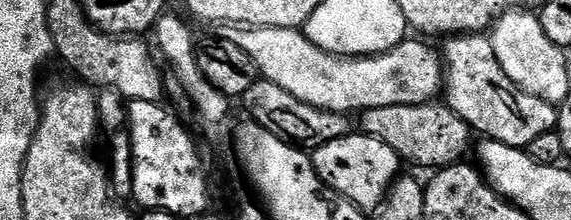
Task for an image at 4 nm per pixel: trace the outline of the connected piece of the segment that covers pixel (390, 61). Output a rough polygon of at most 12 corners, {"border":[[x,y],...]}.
{"border":[[224,24],[260,78],[325,111],[429,105],[426,40],[339,57],[302,28]]}

